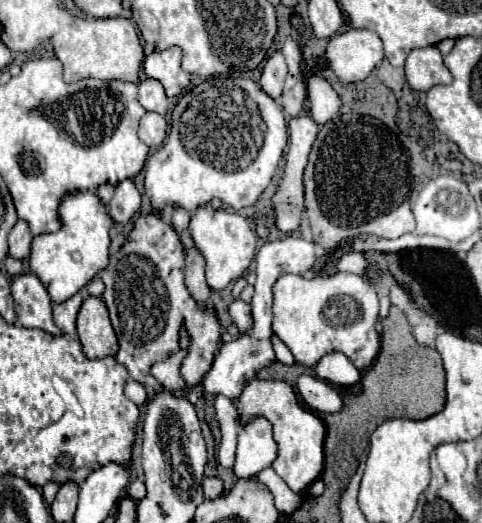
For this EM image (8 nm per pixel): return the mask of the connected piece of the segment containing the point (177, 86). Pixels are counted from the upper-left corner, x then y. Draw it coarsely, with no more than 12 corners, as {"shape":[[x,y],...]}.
{"shape":[[182,49],[152,51],[144,73],[164,85],[168,99],[190,85]]}

